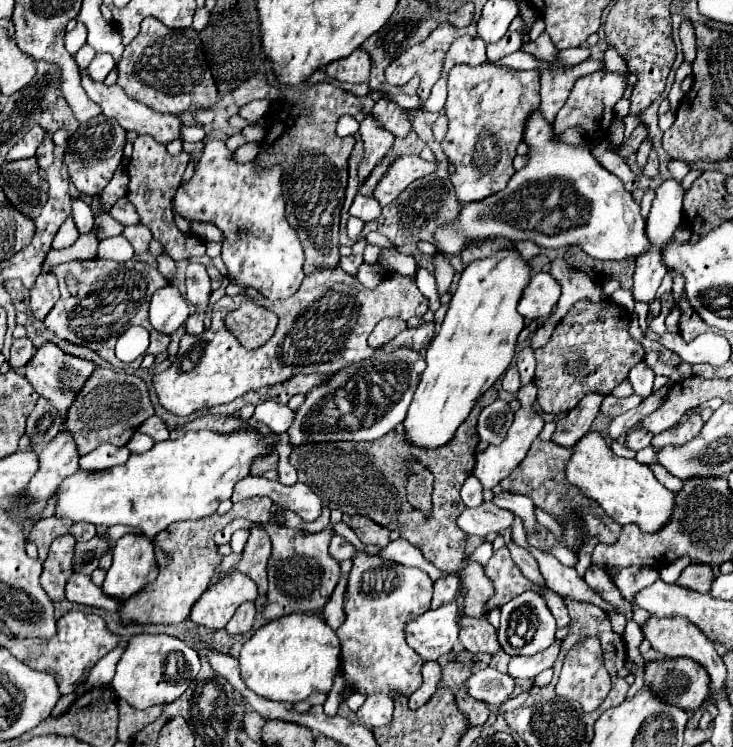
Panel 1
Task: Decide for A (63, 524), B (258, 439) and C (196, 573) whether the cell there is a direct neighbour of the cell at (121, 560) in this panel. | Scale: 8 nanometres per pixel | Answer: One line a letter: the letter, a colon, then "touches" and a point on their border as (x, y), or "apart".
A: apart
B: touches (147, 536)
C: touches (144, 588)

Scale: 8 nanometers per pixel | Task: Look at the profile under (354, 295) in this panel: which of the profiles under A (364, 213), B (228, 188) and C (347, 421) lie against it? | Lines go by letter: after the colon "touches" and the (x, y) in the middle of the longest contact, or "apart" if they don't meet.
A: apart
B: touches (277, 299)
C: touches (352, 364)

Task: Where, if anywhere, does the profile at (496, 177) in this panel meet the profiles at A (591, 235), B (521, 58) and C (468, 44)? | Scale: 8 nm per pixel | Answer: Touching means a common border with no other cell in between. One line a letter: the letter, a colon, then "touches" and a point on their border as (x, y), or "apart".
A: touches (492, 194)
B: touches (501, 66)
C: touches (465, 64)

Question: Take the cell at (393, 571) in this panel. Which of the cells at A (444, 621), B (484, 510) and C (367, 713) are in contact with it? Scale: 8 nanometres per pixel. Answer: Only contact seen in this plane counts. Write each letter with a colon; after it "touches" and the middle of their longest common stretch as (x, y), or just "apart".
A: touches (406, 638)
B: apart
C: touches (381, 691)

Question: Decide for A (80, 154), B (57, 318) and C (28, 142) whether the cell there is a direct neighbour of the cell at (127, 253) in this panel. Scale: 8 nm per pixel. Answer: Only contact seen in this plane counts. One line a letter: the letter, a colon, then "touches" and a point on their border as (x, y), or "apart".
A: apart
B: touches (114, 260)
C: apart

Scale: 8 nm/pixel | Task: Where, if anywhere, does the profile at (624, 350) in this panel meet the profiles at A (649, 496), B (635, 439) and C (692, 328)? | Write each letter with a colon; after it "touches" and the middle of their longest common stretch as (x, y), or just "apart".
A: apart
B: apart
C: apart

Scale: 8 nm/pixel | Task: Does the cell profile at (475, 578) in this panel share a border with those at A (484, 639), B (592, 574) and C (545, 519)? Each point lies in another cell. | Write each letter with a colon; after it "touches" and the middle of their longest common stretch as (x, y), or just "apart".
A: touches (469, 615)
B: apart
C: apart

